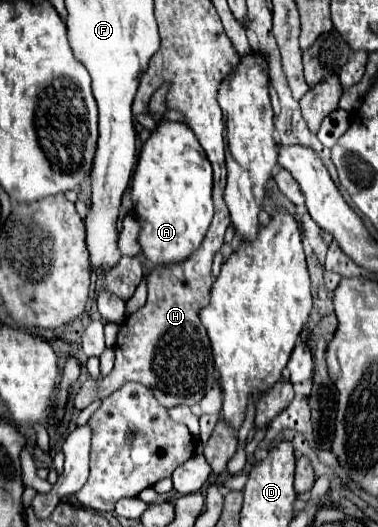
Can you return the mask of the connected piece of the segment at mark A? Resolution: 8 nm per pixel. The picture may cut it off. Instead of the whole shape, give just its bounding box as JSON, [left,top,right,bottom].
[131,121,213,265]

